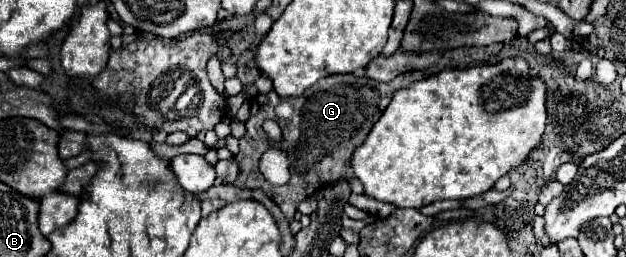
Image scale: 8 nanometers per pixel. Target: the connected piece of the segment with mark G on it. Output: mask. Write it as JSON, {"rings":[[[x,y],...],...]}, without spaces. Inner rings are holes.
{"rings":[[[414,71],[397,75],[389,83],[373,81],[369,77],[355,77],[355,75],[331,75],[321,81],[317,81],[311,89],[307,89],[299,97],[285,99],[295,107],[295,115],[291,121],[281,121],[283,139],[279,143],[271,141],[265,131],[261,129],[261,121],[275,119],[275,93],[269,95],[257,95],[251,99],[251,117],[247,119],[245,127],[247,133],[239,143],[239,153],[235,155],[235,161],[239,163],[239,177],[235,179],[235,187],[239,189],[261,189],[265,191],[283,211],[287,221],[293,221],[293,215],[297,211],[297,205],[307,199],[311,193],[317,193],[327,181],[337,181],[347,175],[351,153],[357,145],[361,145],[371,131],[371,127],[379,121],[381,113],[389,105],[393,93],[401,87],[411,85],[413,81],[425,78],[427,74],[422,71]],[[267,149],[281,149],[289,155],[289,171],[291,181],[283,187],[273,187],[267,183],[267,179],[259,171],[259,159]]]}

